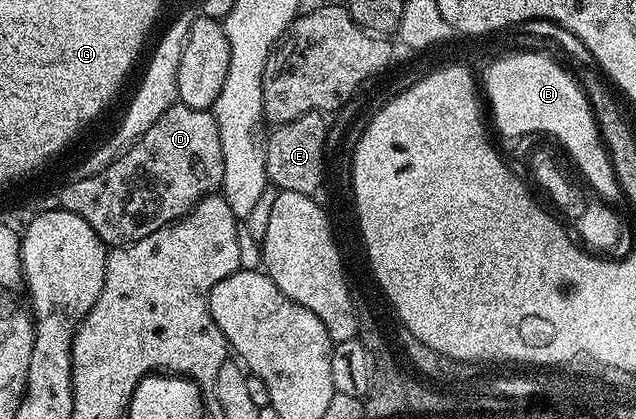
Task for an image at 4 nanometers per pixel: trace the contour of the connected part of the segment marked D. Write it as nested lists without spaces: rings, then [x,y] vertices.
[[[175,103],[166,110],[150,130],[123,149],[116,160],[110,162],[100,173],[81,180],[73,179],[58,192],[60,207],[70,214],[78,214],[105,246],[133,244],[154,230],[165,228],[181,220],[204,196],[213,195],[224,177],[222,166],[222,138],[218,134],[216,117],[208,110],[194,110],[190,106]]]

